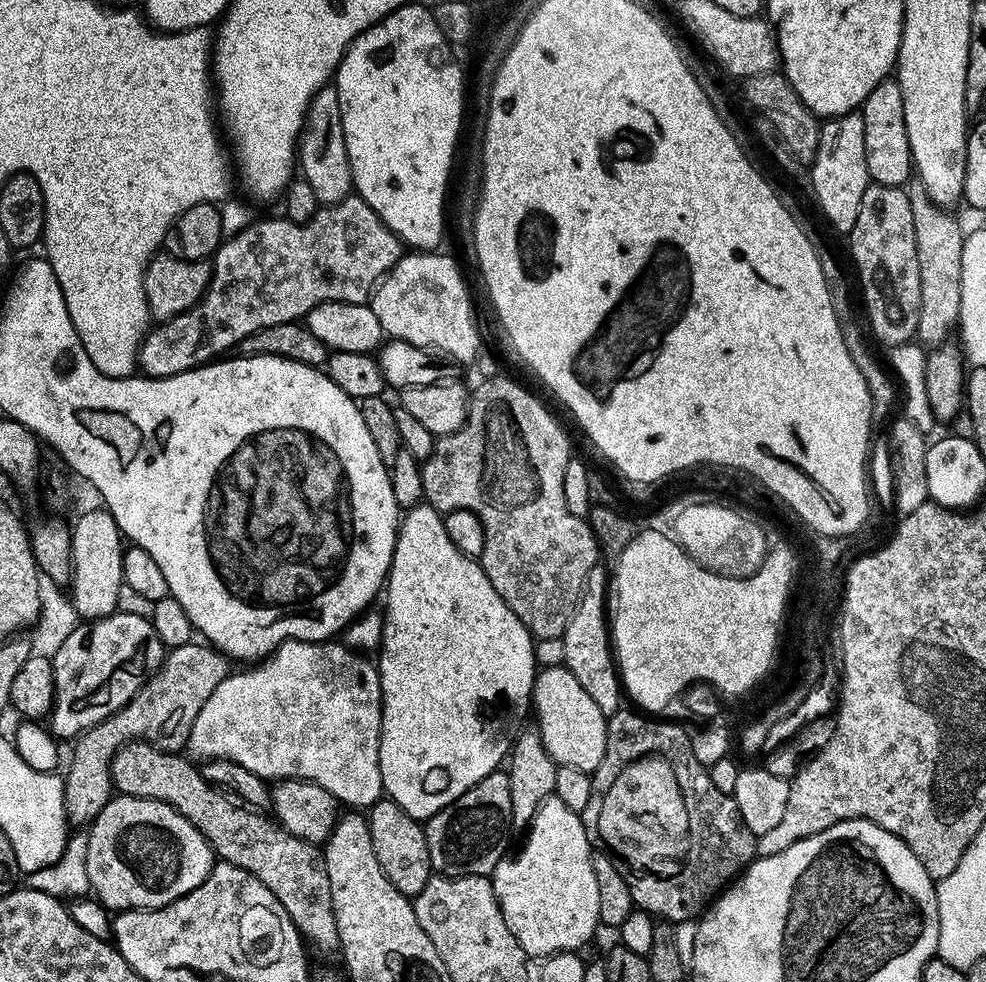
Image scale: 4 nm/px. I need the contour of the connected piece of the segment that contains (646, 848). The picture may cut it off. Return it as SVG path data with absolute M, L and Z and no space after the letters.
M647 756L641 760L636 760L630 766L626 766L626 770L622 770L622 774L618 774L618 779L614 781L614 786L610 786L606 790L606 798L602 798L602 806L595 809L596 815L596 832L600 835L600 840L605 849L613 857L625 860L628 868L637 868L638 870L647 870L652 868L652 872L676 872L676 868L680 868L680 856L684 856L684 820L690 815L690 804L684 801L685 789L682 787L678 777L674 774L674 770L670 766L670 762L666 762L660 756Z

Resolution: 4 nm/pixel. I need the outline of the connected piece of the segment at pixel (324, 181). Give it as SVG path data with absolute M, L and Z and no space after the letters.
M335 87L320 88L310 102L308 117L304 119L304 131L298 141L298 172L310 182L310 186L314 186L314 194L320 199L321 205L336 204L353 191L352 167L348 161Z

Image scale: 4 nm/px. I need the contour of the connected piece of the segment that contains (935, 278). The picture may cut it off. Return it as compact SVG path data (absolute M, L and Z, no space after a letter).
M918 178L913 179L906 188L908 197L910 198L910 206L913 211L914 219L914 234L915 241L917 243L918 249L918 264L919 264L919 281L922 283L922 302L920 303L919 308L919 322L916 327L917 339L927 347L933 348L945 343L951 336L949 336L951 330L955 329L957 322L960 317L960 308L961 308L961 276L962 276L962 246L964 245L964 230L961 230L957 220L947 212L947 209L944 209L941 205L933 203L932 199L929 198L928 191L925 190L925 184L922 183Z

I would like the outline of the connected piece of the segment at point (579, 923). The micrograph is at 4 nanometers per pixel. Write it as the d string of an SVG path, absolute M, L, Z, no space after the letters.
M550 799L535 809L532 829L524 840L524 849L515 856L501 860L490 877L494 894L500 903L502 918L510 926L510 934L518 938L525 957L553 956L559 952L576 952L583 944L592 940L596 927L601 927L598 912L598 884L595 882L594 867L591 866L593 845L588 844L588 832L584 829L581 813L562 806L558 799Z

